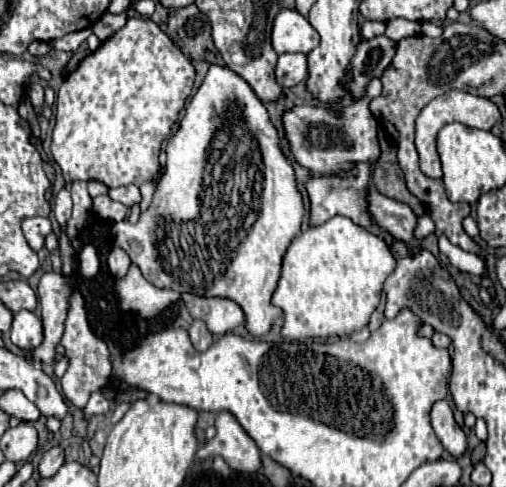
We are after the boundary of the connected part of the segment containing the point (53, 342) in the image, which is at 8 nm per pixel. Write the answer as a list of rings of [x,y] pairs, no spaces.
[[[45,273],[39,281],[39,303],[41,303],[41,317],[43,317],[43,343],[31,351],[33,361],[39,363],[53,363],[55,361],[55,347],[63,337],[65,331],[65,317],[67,317],[67,299],[71,293],[71,283],[61,273]]]

